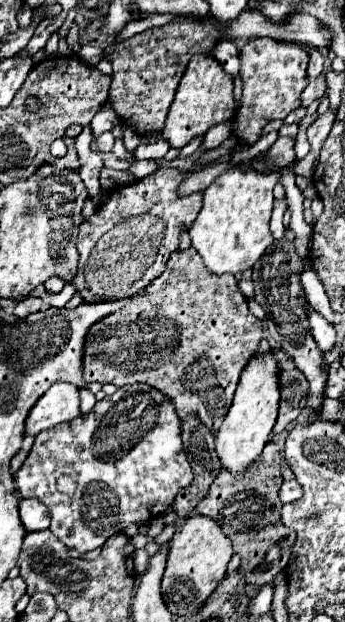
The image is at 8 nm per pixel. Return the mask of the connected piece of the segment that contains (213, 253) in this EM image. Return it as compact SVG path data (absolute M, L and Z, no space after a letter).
M228 169L218 175L214 183L204 191L204 205L188 229L192 247L204 259L204 265L214 275L242 273L250 269L272 243L268 229L272 213L272 189L280 181L280 171L258 173L258 171L238 171Z

